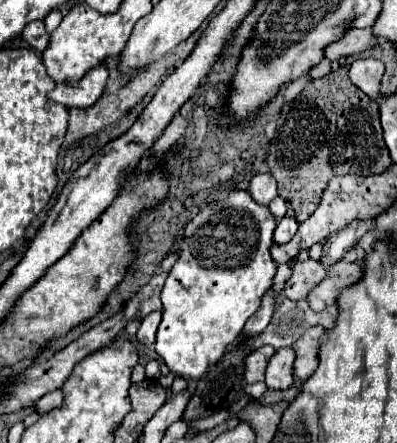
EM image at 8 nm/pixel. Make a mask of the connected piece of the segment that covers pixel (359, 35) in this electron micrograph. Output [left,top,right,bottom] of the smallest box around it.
[324,27,378,61]

